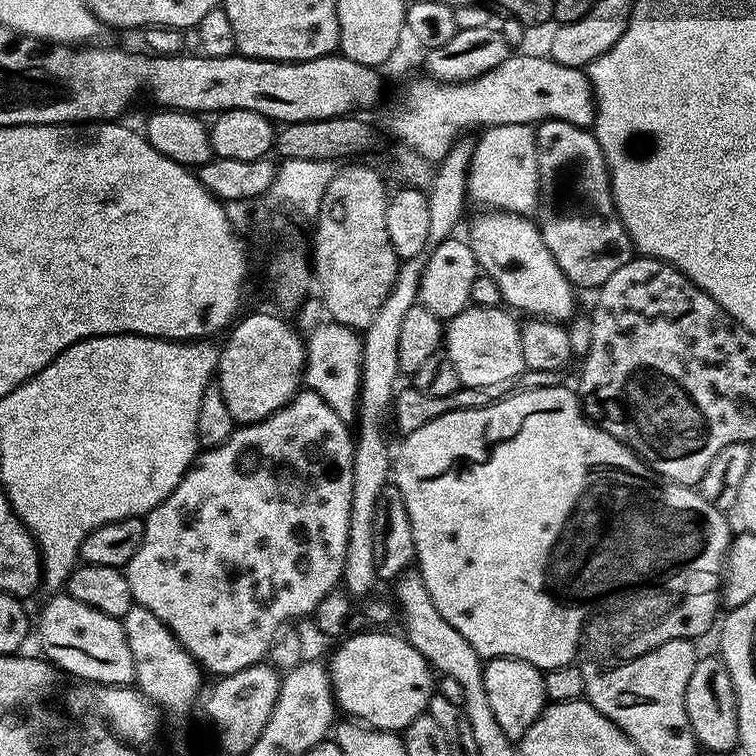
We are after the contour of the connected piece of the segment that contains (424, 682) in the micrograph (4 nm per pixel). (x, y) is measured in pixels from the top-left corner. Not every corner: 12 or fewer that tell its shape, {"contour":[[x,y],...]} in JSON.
{"contour":[[388,630],[330,659],[345,717],[399,733],[425,715],[434,669]]}

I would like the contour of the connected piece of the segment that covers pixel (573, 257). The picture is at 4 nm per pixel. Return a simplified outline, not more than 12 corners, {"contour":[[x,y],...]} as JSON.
{"contour":[[534,128],[534,219],[562,274],[599,289],[634,259],[588,128]]}

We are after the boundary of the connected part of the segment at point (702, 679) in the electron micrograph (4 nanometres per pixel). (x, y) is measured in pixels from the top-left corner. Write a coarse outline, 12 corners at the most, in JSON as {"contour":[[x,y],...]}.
{"contour":[[701,655],[686,682],[686,718],[701,749],[739,745],[730,670]]}

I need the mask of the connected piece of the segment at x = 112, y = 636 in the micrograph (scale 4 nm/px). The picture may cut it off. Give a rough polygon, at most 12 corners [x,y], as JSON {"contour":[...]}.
{"contour":[[67,594],[40,612],[43,655],[89,684],[131,685],[123,619]]}

